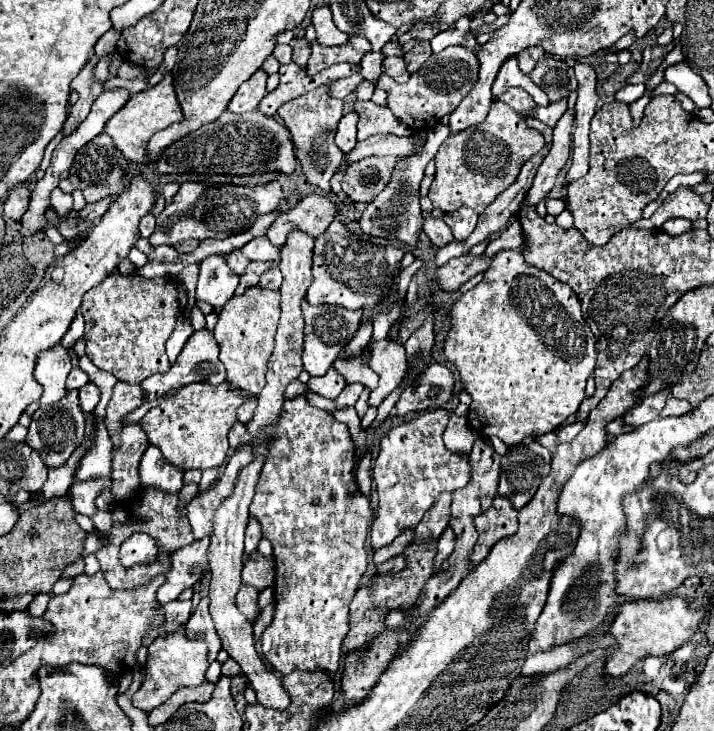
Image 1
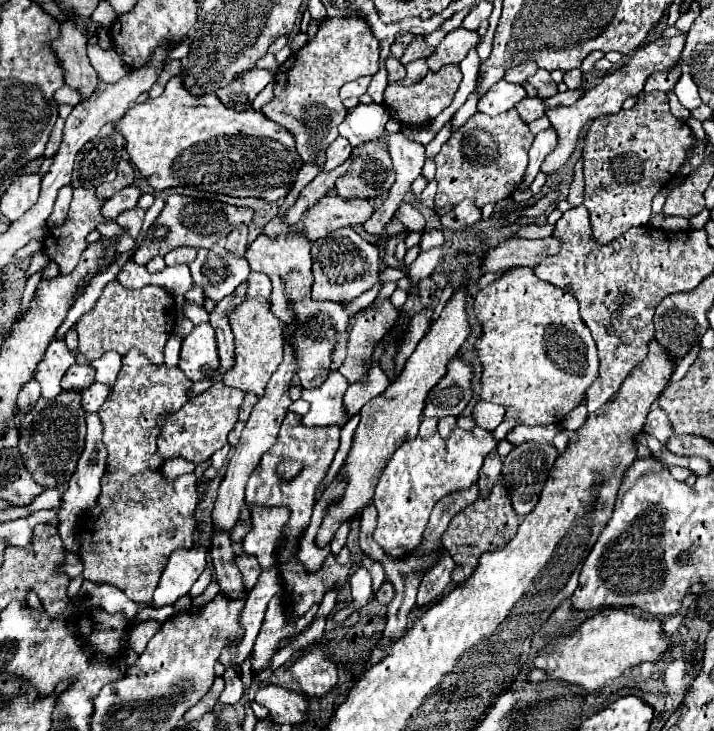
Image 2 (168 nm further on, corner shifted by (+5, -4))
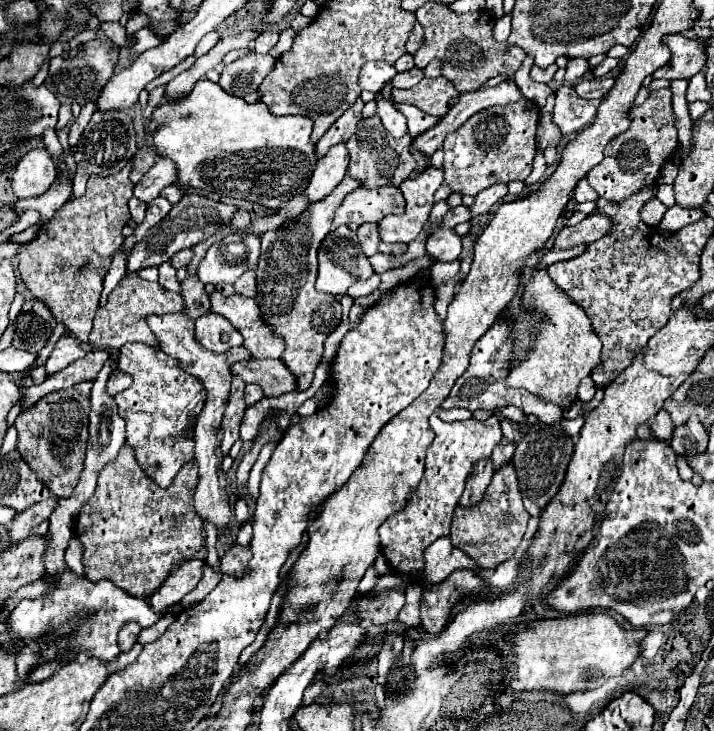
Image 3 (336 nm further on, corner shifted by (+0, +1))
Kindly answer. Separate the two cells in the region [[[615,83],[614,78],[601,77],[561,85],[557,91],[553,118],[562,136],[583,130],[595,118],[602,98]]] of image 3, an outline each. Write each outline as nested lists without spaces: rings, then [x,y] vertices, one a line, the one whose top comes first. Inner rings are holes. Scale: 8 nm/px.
[[[601,77],[595,79],[587,79],[576,82],[574,84],[575,92],[582,99],[599,99],[603,98],[609,90],[612,89],[615,83],[614,78]]]
[[[574,84],[561,85],[556,91],[553,118],[562,136],[583,130],[595,118],[602,98],[582,99],[575,92]]]

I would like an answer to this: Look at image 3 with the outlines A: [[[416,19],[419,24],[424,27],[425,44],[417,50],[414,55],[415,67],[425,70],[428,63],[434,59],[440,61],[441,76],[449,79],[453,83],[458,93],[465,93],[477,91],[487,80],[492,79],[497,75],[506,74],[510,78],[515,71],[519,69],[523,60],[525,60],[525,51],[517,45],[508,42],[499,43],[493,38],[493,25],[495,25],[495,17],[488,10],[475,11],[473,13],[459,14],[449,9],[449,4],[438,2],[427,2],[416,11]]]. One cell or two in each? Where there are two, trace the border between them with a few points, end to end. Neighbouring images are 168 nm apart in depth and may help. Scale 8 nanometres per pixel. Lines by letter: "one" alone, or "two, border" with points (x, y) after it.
A: one

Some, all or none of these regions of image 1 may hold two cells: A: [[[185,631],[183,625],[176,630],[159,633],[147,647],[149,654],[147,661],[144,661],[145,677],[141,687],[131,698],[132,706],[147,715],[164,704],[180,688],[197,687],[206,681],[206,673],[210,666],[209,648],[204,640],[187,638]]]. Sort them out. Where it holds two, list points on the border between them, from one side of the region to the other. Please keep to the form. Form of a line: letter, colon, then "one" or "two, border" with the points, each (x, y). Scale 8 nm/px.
A: one

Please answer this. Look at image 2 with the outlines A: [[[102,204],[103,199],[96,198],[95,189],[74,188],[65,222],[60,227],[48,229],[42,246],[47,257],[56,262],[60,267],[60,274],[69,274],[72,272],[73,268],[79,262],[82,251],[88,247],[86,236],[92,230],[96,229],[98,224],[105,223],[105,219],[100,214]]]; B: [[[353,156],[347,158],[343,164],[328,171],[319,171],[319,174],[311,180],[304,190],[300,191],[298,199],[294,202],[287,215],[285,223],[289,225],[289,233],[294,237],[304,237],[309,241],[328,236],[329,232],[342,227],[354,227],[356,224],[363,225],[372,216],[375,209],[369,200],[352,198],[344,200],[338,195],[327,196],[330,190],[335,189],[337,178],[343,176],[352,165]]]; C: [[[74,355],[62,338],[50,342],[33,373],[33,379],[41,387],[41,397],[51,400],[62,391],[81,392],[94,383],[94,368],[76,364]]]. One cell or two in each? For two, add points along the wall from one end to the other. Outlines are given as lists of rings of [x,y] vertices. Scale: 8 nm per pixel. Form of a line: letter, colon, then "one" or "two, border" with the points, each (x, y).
A: one
B: two, border (326, 195), (310, 205), (298, 219), (289, 225)
C: two, border (75, 363), (61, 377), (60, 387), (63, 390)

